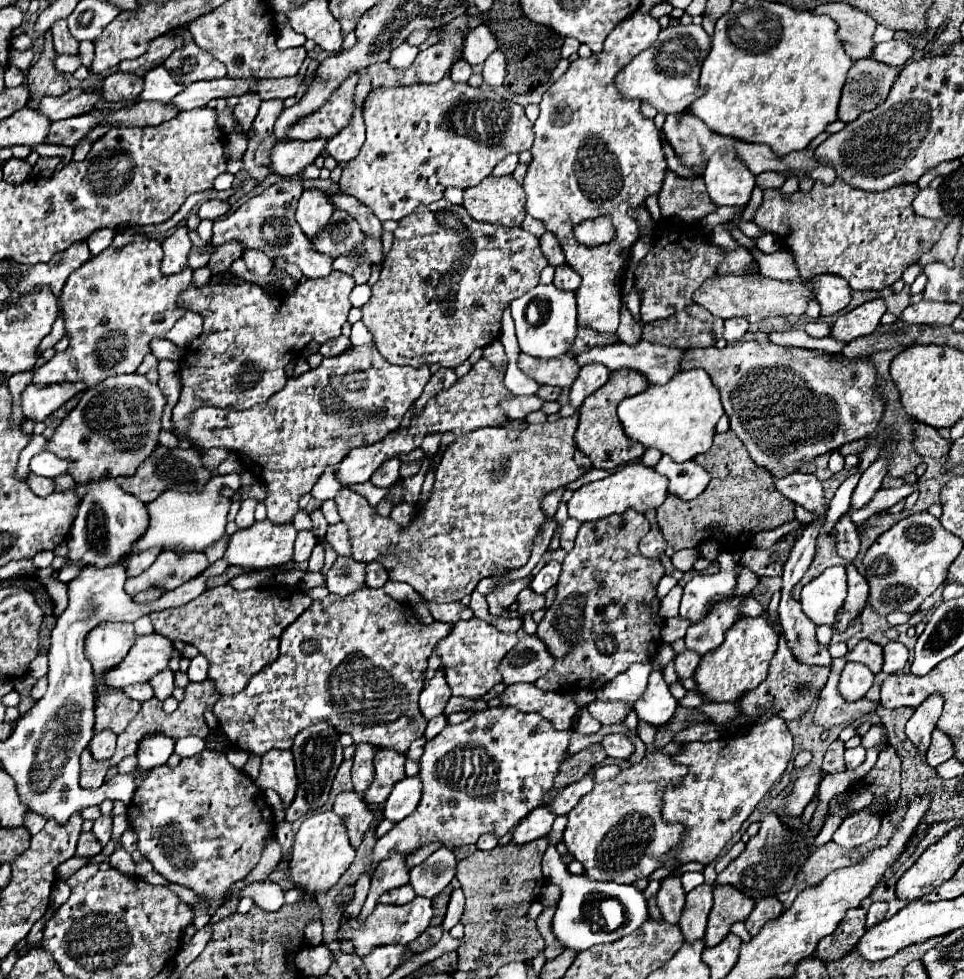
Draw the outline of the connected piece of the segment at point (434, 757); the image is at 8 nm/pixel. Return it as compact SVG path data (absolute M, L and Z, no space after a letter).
M486 707L486 709L482 709L482 711L476 711L468 721L464 721L464 723L460 723L460 725L446 725L440 735L436 735L434 739L426 741L426 745L424 745L424 755L422 755L422 759L420 759L420 773L418 773L418 777L422 779L422 799L420 799L416 811L414 811L412 815L408 815L406 819L402 819L400 823L396 823L384 837L380 837L380 839L376 841L376 845L374 845L374 849L372 849L372 861L370 861L368 869L366 869L364 873L360 873L360 877L358 877L358 881L356 881L356 885L354 885L354 891L356 891L356 893L354 893L354 899L352 899L352 903L346 907L344 917L356 917L356 915L358 915L358 909L362 907L362 903L364 903L364 899L366 899L366 895L368 895L368 889L370 889L370 875L372 875L374 867L376 867L380 861L384 861L392 851L408 855L408 853L414 853L416 849L420 849L422 845L434 843L434 841L440 841L442 847L446 847L446 849L456 849L456 847L460 847L460 845L476 843L482 835L504 837L518 821L522 821L522 819L524 819L532 809L536 809L536 807L548 807L554 815L570 813L570 811L574 809L576 801L580 801L580 797L586 795L586 793L594 787L594 771L588 771L580 781L570 783L570 785L564 785L564 787L558 789L556 795L550 795L550 791L554 789L554 779L556 779L556 775L558 775L558 771L560 771L560 765L570 757L570 755L568 755L570 737L572 737L572 729L558 731L558 729L554 729L554 725L552 725L548 719L544 719L540 713L520 713L516 707L506 707L506 709L504 709L504 707Z

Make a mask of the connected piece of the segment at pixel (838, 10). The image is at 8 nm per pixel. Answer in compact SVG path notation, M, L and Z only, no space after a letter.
M824 3L818 5L816 9L812 9L814 15L822 15L828 13L836 23L838 23L838 39L844 45L844 51L850 59L864 59L870 57L874 43L872 43L872 33L876 27L876 21L846 5L846 3Z

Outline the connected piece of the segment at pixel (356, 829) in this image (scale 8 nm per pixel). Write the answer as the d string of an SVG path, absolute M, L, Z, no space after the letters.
M340 791L334 799L332 811L336 815L344 815L346 817L346 829L348 829L348 837L354 849L358 849L364 831L370 827L374 815L372 811L366 807L362 793L358 791Z

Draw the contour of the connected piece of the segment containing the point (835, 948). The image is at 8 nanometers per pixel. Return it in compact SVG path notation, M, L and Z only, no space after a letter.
M864 907L850 909L836 927L836 931L818 943L816 957L820 957L822 961L830 961L848 955L854 949L854 945L860 941L860 937L866 933L864 921L866 921Z

